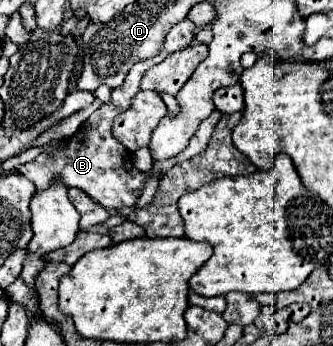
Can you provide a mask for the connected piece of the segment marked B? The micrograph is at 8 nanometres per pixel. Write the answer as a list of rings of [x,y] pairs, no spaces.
[[[182,20],[180,24],[176,24],[166,34],[166,40],[164,40],[164,46],[162,46],[160,54],[154,56],[154,58],[148,58],[148,60],[142,60],[142,62],[134,64],[132,70],[128,72],[124,84],[112,90],[110,104],[100,106],[78,128],[78,132],[64,142],[68,146],[60,146],[60,150],[50,152],[50,154],[40,154],[36,160],[32,160],[32,162],[28,162],[24,166],[18,166],[18,172],[24,174],[28,180],[32,180],[38,190],[48,188],[50,186],[50,180],[54,176],[60,176],[66,186],[84,190],[88,196],[92,196],[92,200],[96,200],[104,208],[116,208],[116,210],[120,210],[124,206],[134,206],[138,202],[140,194],[142,194],[142,186],[144,186],[146,174],[140,172],[132,164],[132,154],[114,138],[114,134],[112,134],[112,122],[114,122],[114,118],[118,114],[122,114],[124,110],[130,108],[134,96],[140,92],[140,80],[142,80],[144,72],[150,66],[162,62],[166,56],[170,56],[170,54],[174,54],[174,52],[190,46],[192,38],[194,38],[194,24],[190,24],[190,20]]]

